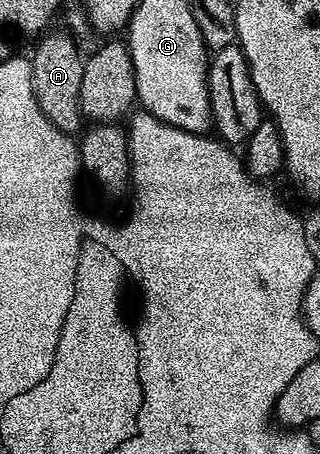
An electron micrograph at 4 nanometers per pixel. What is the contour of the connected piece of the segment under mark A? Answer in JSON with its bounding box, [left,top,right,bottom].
[30,31,85,135]

